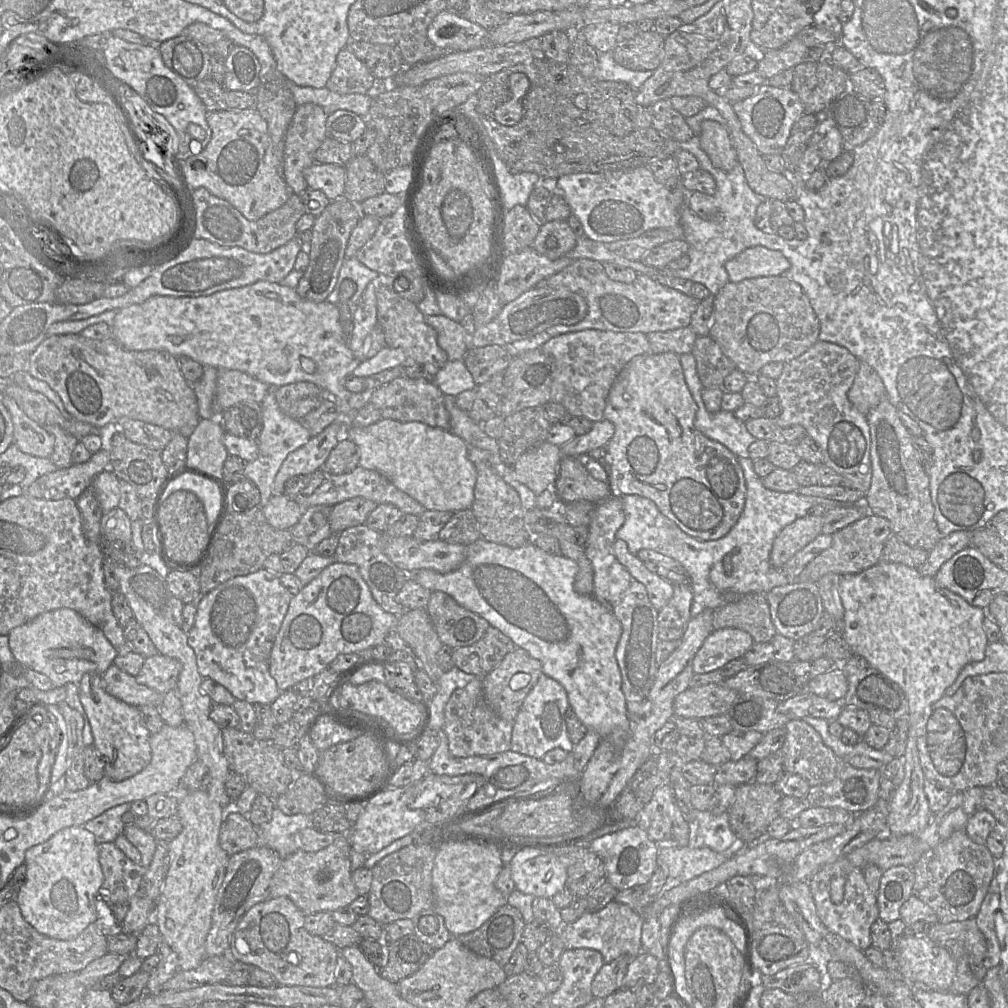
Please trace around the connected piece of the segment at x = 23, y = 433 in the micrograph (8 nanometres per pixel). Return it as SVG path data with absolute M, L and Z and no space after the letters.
M4 396L3 402L14 425L13 443L24 453L50 458L54 450L54 436L43 425L29 418L14 399Z

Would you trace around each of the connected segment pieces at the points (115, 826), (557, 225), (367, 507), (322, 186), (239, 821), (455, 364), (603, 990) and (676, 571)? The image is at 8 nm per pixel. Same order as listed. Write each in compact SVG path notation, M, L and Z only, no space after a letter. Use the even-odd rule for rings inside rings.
M126 802L114 806L99 816L89 820L83 827L94 834L97 844L104 842L114 842L123 833L124 823L122 814L131 810L132 802Z
M554 220L542 223L532 248L550 260L556 260L572 251L576 243L576 235L567 220Z
M355 497L332 507L329 524L332 534L339 534L345 529L365 524L369 514L377 507L371 500Z
M314 163L303 172L307 187L322 191L329 201L344 193L346 170L337 164Z
M240 812L226 813L220 827L219 843L229 855L260 845L258 829Z
M448 360L434 376L433 381L444 395L450 396L457 396L477 386L463 360Z
M622 955L611 962L604 963L592 982L593 996L604 999L622 989L628 965L633 958L630 955Z
M651 549L640 550L637 557L647 569L668 580L672 585L689 582L689 575L685 568L671 557Z

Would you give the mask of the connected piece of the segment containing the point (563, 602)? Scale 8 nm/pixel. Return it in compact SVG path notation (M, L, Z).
M479 538L466 546L465 560L457 569L444 574L431 569L420 569L409 574L409 576L430 591L441 591L450 595L460 606L481 616L489 622L490 626L497 628L509 637L517 648L524 649L531 657L539 660L542 664L542 673L558 681L564 687L570 708L573 709L579 720L588 730L597 732L601 739L614 738L614 736L617 735L626 740L626 737L629 735L630 719L627 715L626 700L621 688L621 673L615 656L616 647L622 633L622 626L612 611L597 601L592 595L580 595L574 591L573 584L577 572L578 565L574 560L562 554L549 554L541 550L533 542L528 542L519 548L511 548Z

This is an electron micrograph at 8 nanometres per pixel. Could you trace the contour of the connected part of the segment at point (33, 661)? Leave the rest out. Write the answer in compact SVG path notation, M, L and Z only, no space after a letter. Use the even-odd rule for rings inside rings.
M70 608L44 612L13 628L8 637L15 662L20 667L46 675L54 687L62 687L69 682L78 684L87 672L102 675L118 654L98 627Z

